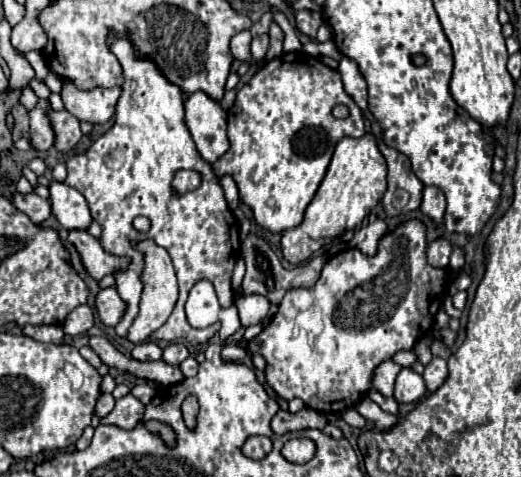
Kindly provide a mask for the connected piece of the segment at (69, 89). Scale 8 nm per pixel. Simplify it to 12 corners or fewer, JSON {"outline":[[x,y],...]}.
{"outline":[[63,81],[65,109],[79,121],[107,123],[119,87],[77,89]]}

